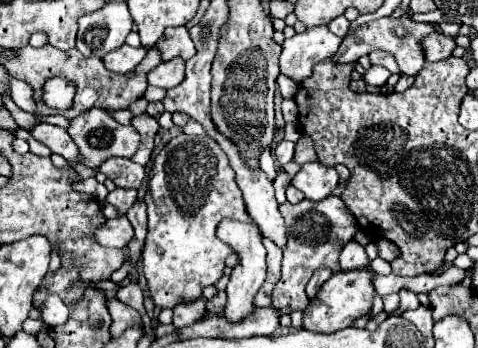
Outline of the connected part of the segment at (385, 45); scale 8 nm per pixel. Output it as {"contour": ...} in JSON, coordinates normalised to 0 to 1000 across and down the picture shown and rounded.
{"contour":[[[837,46],[837,52],[791,52],[791,57],[778,57],[778,63],[766,63],[766,69],[745,75],[715,115],[711,144],[699,161],[699,172],[715,178],[715,184],[741,178],[753,161],[766,161],[766,155],[774,155],[778,144],[791,138],[791,144],[816,149],[828,167],[828,178],[837,190],[837,213],[870,218],[879,207],[879,195],[887,190],[887,149],[879,138],[879,115],[883,115],[883,103],[895,103],[900,92],[908,92],[908,75],[904,69],[879,69],[879,63],[858,57],[854,46]]]}

